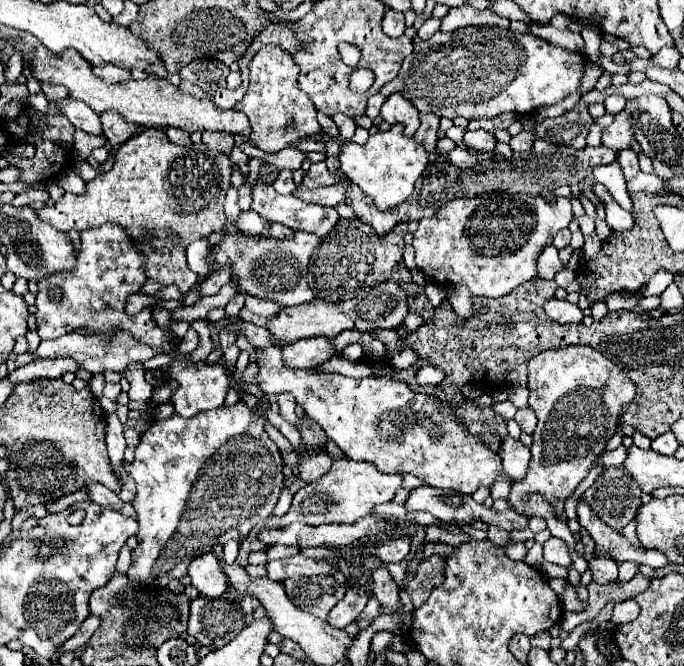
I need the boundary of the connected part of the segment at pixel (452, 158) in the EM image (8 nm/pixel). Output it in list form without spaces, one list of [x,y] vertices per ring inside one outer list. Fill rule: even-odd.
[[[535,139],[533,151],[525,153],[525,159],[519,153],[513,153],[511,159],[505,159],[501,155],[493,153],[469,153],[463,145],[457,145],[453,151],[445,153],[449,163],[459,169],[459,189],[465,193],[465,197],[477,197],[481,193],[529,193],[529,195],[541,195],[545,189],[555,189],[561,185],[573,185],[585,179],[593,167],[597,165],[609,165],[615,161],[615,151],[599,145],[599,147],[585,147],[585,149],[573,149],[565,145],[551,145],[543,139]]]

